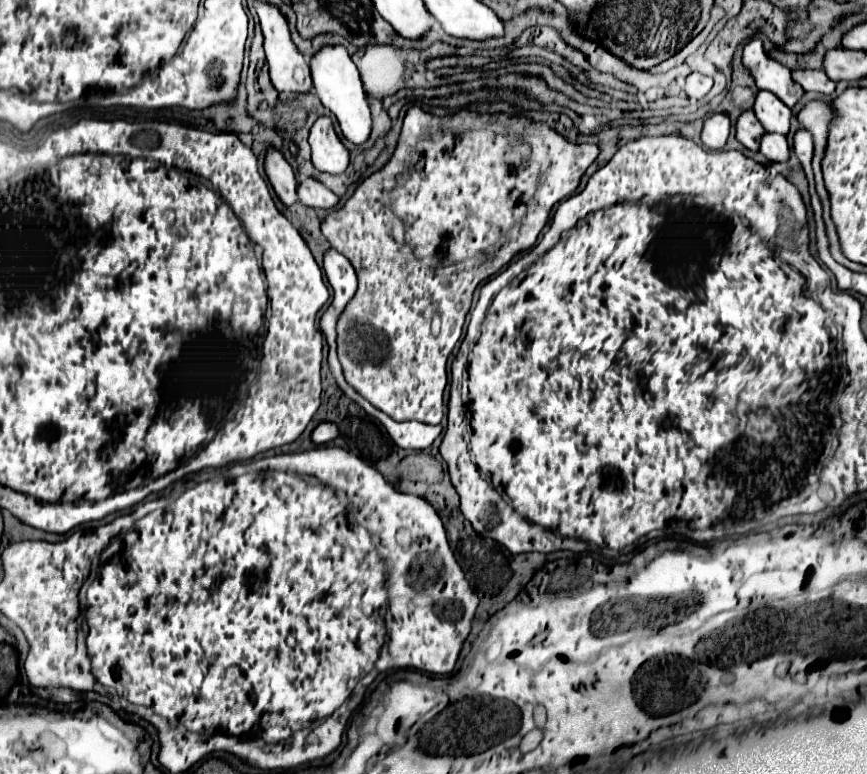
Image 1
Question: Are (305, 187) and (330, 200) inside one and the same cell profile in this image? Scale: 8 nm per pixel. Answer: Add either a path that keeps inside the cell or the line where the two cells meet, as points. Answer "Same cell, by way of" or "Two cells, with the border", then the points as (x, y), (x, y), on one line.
Same cell, by way of (318, 188)

